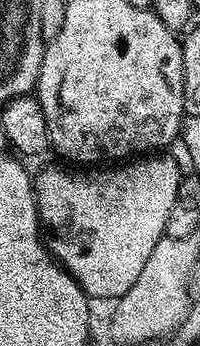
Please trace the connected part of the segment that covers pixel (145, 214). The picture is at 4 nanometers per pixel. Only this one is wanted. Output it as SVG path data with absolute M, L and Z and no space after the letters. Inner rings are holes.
M153 153L124 165L113 165L110 171L78 169L57 163L35 175L37 218L47 240L49 254L85 290L90 300L116 301L127 293L127 289L131 289L131 285L135 285L139 273L143 273L143 265L147 265L147 257L151 257L155 245L159 245L160 239L170 230L169 218L177 207L177 194L183 182L179 165L168 153Z

